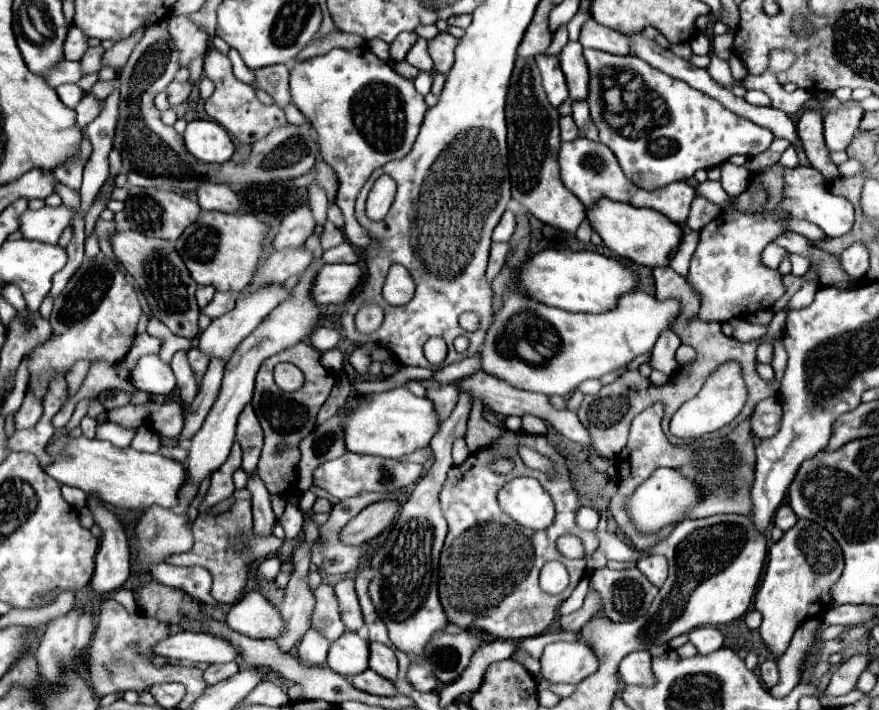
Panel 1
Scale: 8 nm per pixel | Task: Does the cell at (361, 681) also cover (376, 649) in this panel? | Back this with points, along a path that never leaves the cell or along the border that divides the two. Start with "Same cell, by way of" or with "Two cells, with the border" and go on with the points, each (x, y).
Two cells, with the border (369, 667), (372, 670), (374, 670), (376, 674), (382, 676), (382, 678), (387, 678), (387, 681), (395, 683)

